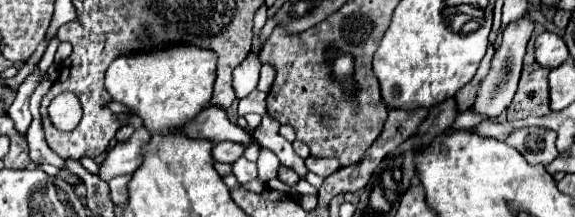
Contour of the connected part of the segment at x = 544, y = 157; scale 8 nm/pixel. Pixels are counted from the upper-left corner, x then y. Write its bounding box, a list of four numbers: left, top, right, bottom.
[506,129,558,165]

